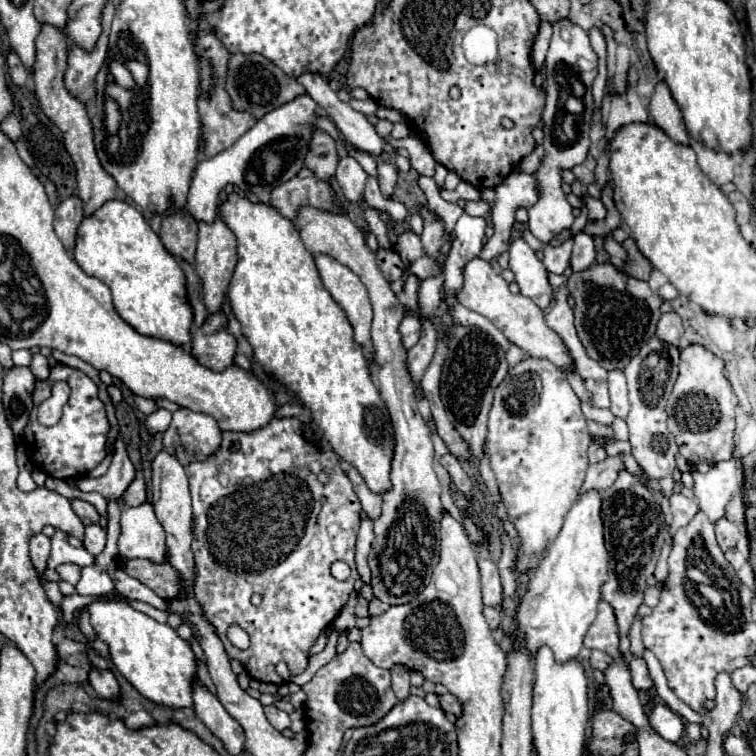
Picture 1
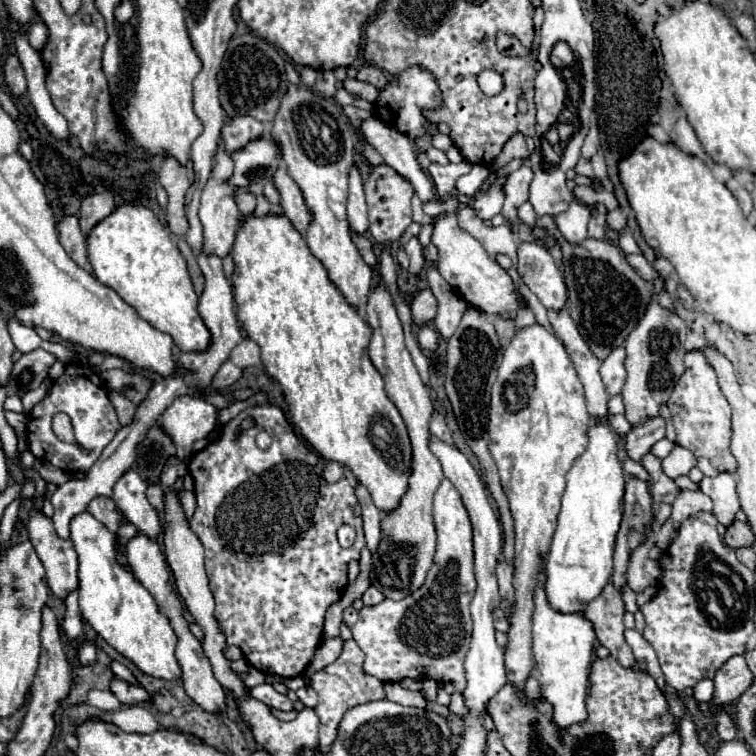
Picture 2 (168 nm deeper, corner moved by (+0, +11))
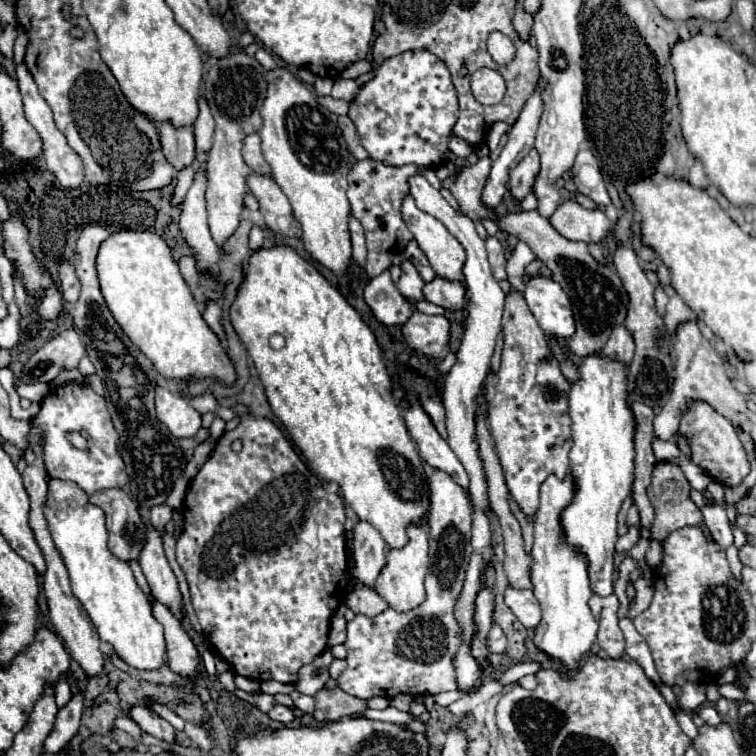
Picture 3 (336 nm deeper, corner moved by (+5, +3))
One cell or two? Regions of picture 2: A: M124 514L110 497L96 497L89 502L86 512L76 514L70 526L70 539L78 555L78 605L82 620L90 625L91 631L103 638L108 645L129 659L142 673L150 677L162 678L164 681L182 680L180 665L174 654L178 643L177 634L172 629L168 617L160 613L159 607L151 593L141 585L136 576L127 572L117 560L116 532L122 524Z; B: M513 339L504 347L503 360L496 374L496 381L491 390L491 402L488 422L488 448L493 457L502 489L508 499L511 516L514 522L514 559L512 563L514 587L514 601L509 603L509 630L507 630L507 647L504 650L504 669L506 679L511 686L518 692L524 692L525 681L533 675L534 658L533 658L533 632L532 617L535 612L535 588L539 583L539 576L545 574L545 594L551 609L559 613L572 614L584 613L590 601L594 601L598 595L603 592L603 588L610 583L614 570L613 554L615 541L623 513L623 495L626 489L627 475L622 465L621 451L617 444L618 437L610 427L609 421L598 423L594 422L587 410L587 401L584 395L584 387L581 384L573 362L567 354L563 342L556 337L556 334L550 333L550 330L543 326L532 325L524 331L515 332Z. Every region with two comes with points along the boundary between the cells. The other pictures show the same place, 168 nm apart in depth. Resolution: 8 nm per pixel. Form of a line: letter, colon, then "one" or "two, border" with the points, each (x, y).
A: two, border (86, 512), (92, 514), (115, 533)
B: two, border (593, 421), (587, 430), (586, 448), (566, 473), (556, 525), (543, 562), (544, 573)

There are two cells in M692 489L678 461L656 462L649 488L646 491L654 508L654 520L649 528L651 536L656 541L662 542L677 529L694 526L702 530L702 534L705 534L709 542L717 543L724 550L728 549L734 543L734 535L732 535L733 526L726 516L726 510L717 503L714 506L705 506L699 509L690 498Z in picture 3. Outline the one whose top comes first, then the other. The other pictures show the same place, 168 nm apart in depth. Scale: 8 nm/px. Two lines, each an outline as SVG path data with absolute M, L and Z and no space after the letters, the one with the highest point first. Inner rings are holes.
M678 461L656 462L649 488L646 491L648 499L654 508L654 520L649 528L653 539L662 542L670 533L677 531L677 529L694 526L702 530L702 534L705 534L709 542L714 542L712 534L709 533L706 523L703 521L702 510L690 498L692 489Z
M715 503L714 506L705 506L702 509L703 521L706 523L709 533L712 534L714 542L728 549L734 543L732 535L733 526L726 516L726 510Z

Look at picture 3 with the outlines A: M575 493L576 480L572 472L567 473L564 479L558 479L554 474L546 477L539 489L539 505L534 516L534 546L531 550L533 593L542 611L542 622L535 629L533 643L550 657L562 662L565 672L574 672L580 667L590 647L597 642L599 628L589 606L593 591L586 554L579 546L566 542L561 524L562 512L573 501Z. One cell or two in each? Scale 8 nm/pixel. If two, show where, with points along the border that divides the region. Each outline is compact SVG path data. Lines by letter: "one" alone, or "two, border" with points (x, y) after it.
A: one

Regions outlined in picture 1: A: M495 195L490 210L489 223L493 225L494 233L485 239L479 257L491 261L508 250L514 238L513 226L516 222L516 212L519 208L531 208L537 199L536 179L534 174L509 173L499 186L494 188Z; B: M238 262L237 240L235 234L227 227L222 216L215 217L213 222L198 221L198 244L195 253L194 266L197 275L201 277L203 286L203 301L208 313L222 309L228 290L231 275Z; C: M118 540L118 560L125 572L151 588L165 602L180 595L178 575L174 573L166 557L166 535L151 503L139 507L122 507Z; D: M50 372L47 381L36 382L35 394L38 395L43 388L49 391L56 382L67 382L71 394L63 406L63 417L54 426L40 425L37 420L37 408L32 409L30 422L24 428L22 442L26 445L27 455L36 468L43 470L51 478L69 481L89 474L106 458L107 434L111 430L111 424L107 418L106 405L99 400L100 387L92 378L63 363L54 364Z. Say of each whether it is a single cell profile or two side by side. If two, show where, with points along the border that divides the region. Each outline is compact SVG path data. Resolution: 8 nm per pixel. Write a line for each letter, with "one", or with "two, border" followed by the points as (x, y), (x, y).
A: one
B: one
C: two, border (167, 560), (157, 564), (148, 559), (139, 558), (120, 561)
D: one

